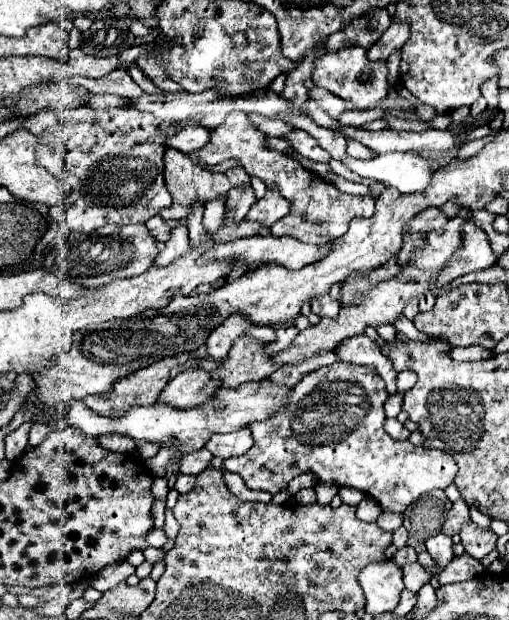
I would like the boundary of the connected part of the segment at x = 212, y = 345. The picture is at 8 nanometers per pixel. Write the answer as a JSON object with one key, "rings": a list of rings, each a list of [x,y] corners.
{"rings":[[[230,316],[228,320],[224,320],[218,328],[214,328],[206,340],[206,350],[208,350],[208,358],[220,362],[222,358],[228,356],[228,350],[232,348],[234,340],[238,336],[252,336],[260,342],[274,342],[276,334],[272,326],[262,326],[262,324],[254,324],[250,320],[246,320],[246,316]]]}

